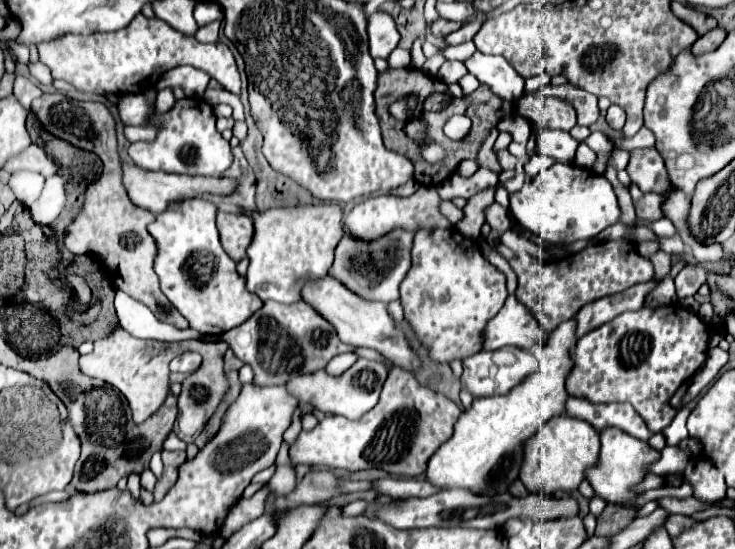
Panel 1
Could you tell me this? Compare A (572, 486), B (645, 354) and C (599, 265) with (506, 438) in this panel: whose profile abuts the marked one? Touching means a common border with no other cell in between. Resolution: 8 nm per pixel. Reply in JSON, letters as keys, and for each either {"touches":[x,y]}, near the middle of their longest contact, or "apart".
{"A":{"touches":[530,440]},"B":{"touches":[571,369]},"C":{"touches":[560,323]}}

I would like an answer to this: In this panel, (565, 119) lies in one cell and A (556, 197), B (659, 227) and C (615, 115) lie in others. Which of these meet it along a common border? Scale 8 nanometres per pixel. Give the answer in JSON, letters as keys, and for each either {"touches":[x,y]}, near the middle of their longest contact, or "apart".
{"A":"apart","B":"apart","C":"apart"}

